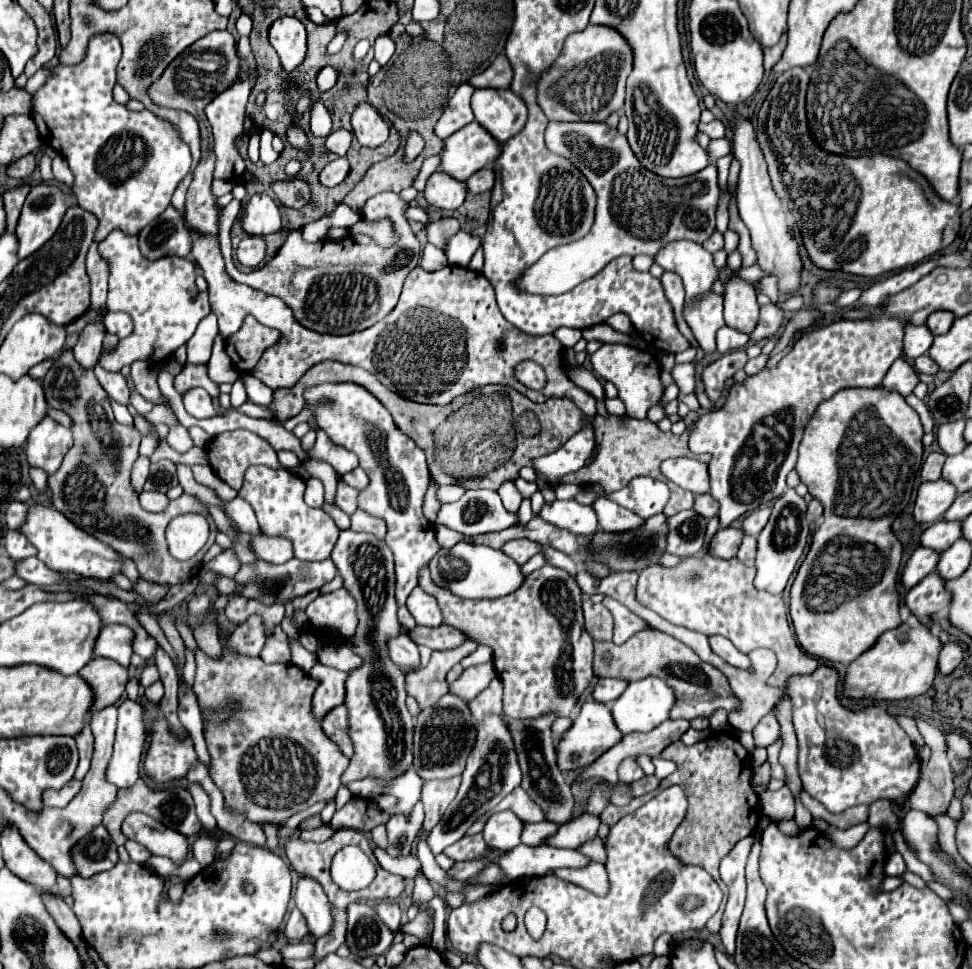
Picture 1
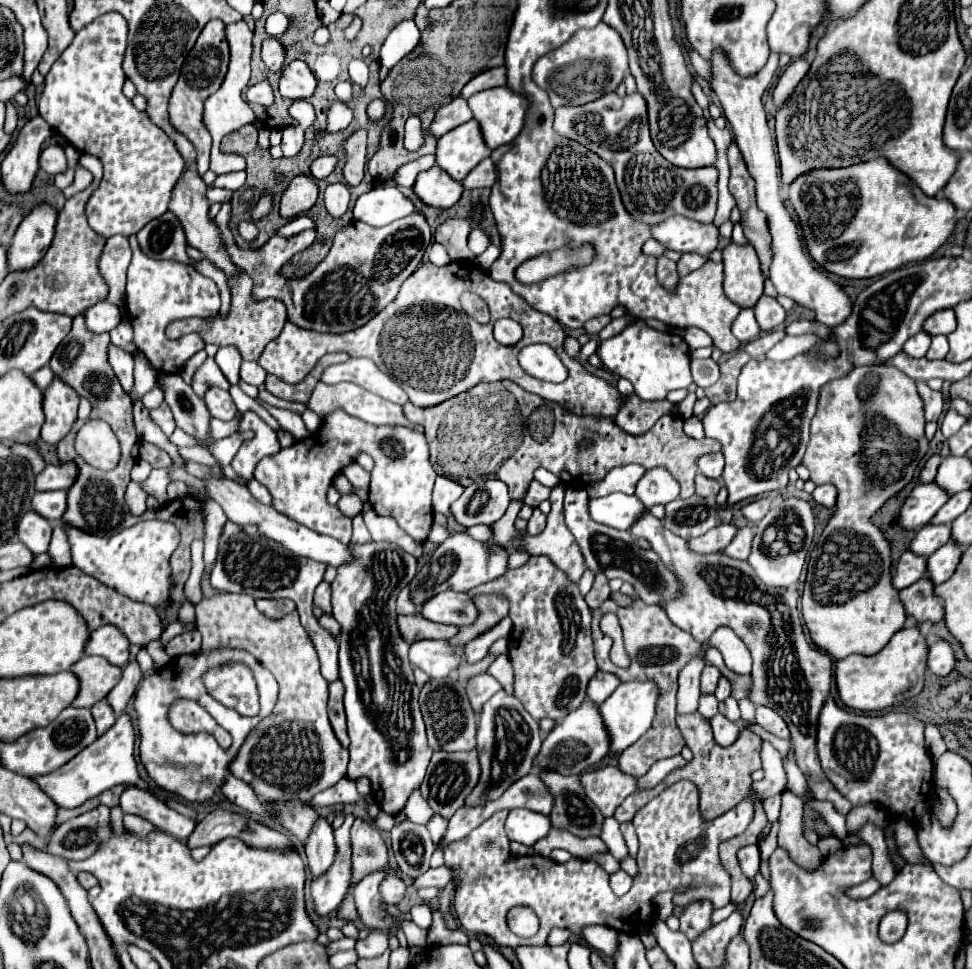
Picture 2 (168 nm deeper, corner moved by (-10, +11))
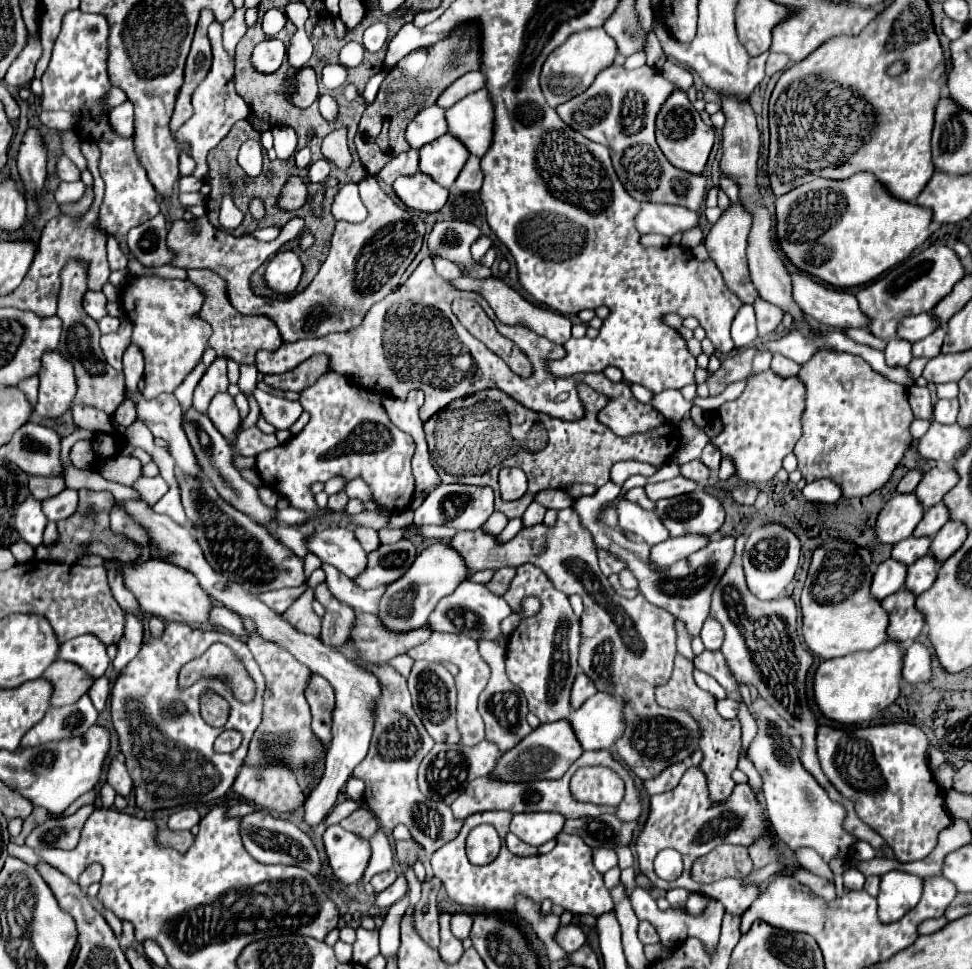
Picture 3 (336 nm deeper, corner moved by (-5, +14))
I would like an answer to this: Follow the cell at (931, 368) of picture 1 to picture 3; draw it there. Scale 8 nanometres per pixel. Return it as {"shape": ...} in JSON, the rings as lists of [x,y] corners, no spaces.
{"shape":[[[937,329],[929,337],[925,337],[923,341],[913,343],[913,357],[921,357],[921,355],[925,355],[925,357],[937,357],[939,351],[941,351],[943,339],[945,339],[945,329]]]}

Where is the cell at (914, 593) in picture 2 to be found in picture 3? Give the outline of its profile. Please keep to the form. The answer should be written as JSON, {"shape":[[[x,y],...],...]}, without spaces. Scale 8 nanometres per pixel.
{"shape":[[[899,589],[897,593],[885,597],[883,609],[889,613],[889,639],[905,643],[909,639],[917,639],[923,631],[923,613],[915,611],[915,597],[907,593],[907,589]]]}

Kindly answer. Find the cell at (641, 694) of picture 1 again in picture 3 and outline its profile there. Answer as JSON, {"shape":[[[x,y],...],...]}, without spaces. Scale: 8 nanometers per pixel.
{"shape":[[[595,693],[585,705],[569,713],[569,721],[585,751],[611,749],[623,735],[625,701],[611,693]]]}

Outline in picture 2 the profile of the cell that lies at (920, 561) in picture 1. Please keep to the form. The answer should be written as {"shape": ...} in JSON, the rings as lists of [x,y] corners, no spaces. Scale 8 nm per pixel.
{"shape":[[[904,552],[892,576],[892,586],[896,590],[908,588],[916,580],[920,580],[922,574],[924,574],[924,560],[920,560],[920,556],[912,556],[912,552]]]}

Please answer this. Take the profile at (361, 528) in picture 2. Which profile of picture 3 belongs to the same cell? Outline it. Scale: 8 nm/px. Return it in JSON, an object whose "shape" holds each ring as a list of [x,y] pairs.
{"shape":[[[359,527],[359,529],[355,529],[355,537],[359,537],[359,541],[367,553],[379,547],[379,537],[377,537],[377,531],[373,531],[373,529]]]}

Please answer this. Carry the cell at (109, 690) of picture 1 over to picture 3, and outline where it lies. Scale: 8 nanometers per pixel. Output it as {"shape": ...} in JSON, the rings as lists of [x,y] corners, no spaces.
{"shape":[[[71,661],[51,663],[51,667],[47,669],[47,673],[43,673],[43,677],[49,679],[55,687],[51,697],[53,707],[63,707],[79,701],[79,697],[87,693],[95,681],[93,677],[87,677],[87,673],[83,673],[83,669],[79,669],[79,665]]]}

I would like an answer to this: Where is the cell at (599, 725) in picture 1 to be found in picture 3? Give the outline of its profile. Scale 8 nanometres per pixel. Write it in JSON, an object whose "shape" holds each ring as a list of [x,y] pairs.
{"shape":[[[567,719],[555,723],[543,723],[535,731],[531,731],[517,747],[507,751],[497,759],[497,767],[493,769],[493,777],[503,781],[537,781],[537,779],[559,779],[565,775],[569,765],[573,765],[583,753],[579,739]]]}

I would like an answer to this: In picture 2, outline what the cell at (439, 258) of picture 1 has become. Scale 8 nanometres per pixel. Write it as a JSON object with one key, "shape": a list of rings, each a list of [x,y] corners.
{"shape":[[[436,242],[432,244],[428,258],[430,258],[430,262],[436,264],[436,266],[446,266],[446,264],[452,262],[450,256],[448,256],[448,252],[446,252],[446,248],[444,248],[442,244],[436,244]]]}

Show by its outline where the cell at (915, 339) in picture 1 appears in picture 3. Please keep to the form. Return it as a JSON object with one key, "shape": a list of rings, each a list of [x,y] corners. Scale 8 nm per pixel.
{"shape":[[[899,337],[891,339],[885,347],[885,357],[887,357],[887,365],[909,365],[909,361],[913,359],[911,355],[911,343],[903,341]]]}

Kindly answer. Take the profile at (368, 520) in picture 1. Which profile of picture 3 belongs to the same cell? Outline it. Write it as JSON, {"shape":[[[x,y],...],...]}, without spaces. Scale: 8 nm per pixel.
{"shape":[[[381,529],[379,531],[379,539],[381,543],[395,543],[395,541],[401,541],[405,535],[401,529]]]}

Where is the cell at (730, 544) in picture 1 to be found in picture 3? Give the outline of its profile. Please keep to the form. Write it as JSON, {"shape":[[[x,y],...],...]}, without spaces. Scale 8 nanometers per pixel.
{"shape":[[[687,535],[687,537],[669,537],[669,541],[661,541],[659,545],[651,547],[651,561],[657,567],[669,567],[675,561],[703,549],[709,543],[709,537]]]}

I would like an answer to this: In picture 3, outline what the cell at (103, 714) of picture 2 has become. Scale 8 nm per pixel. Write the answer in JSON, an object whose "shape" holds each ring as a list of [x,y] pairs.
{"shape":[[[99,677],[99,679],[91,685],[91,689],[89,689],[87,695],[91,697],[91,701],[93,701],[93,705],[95,705],[95,709],[97,709],[99,713],[105,709],[105,703],[107,703],[109,693],[111,693],[111,687],[109,687],[109,679],[107,679],[107,677]]]}

